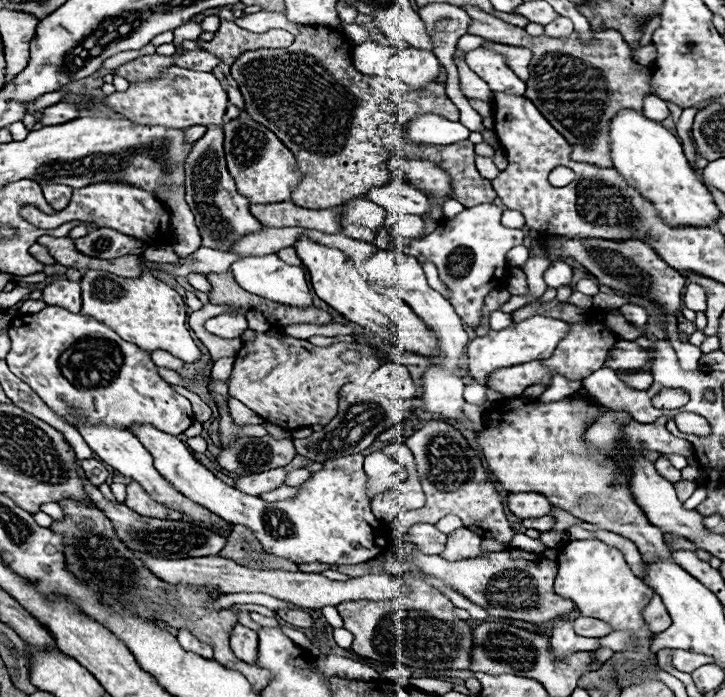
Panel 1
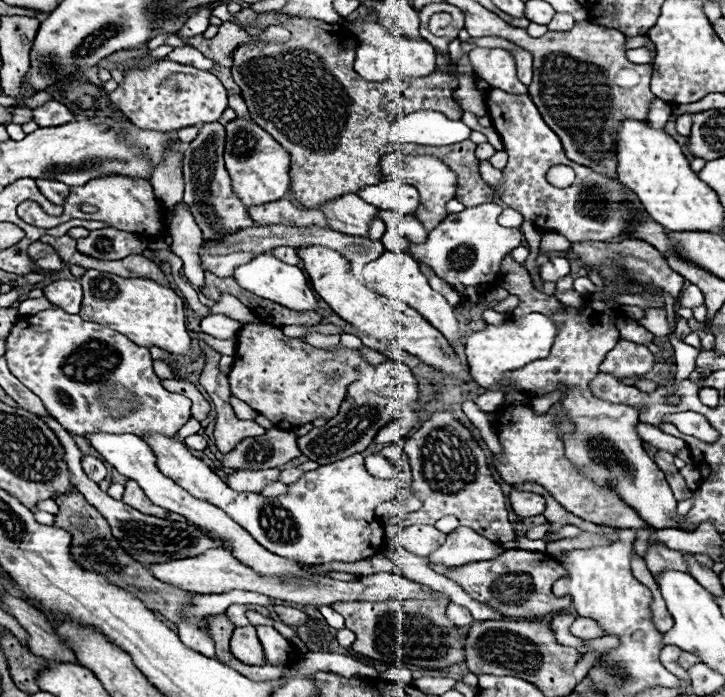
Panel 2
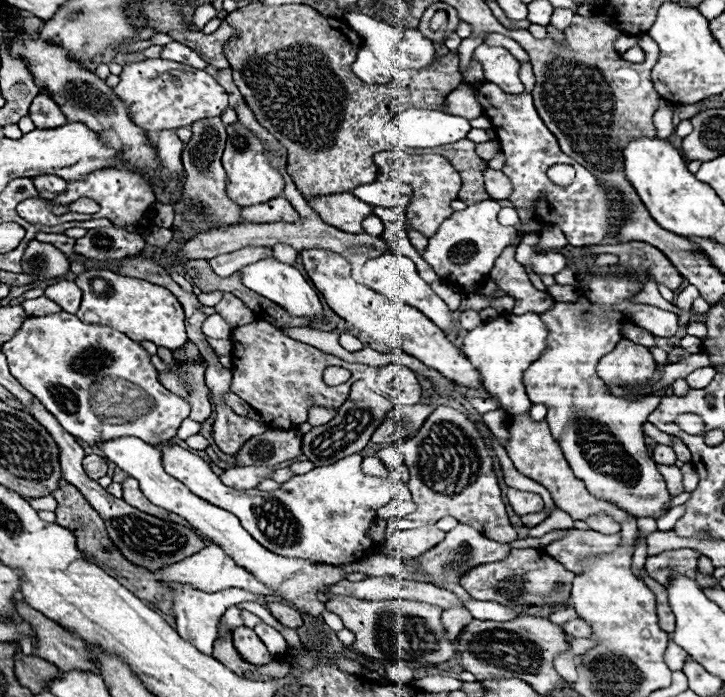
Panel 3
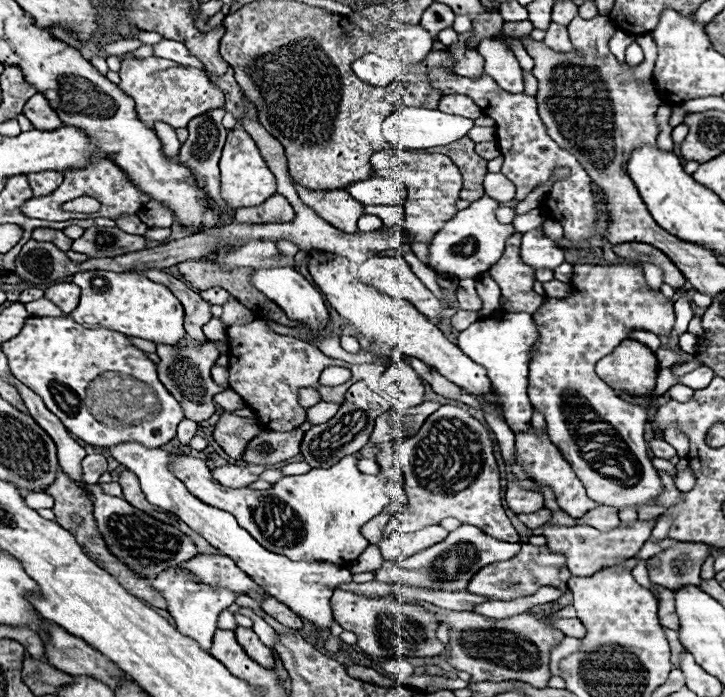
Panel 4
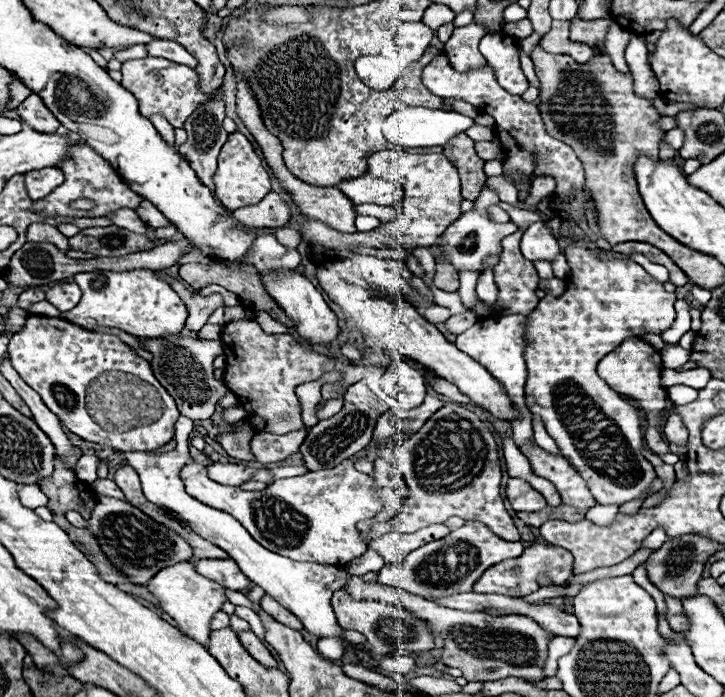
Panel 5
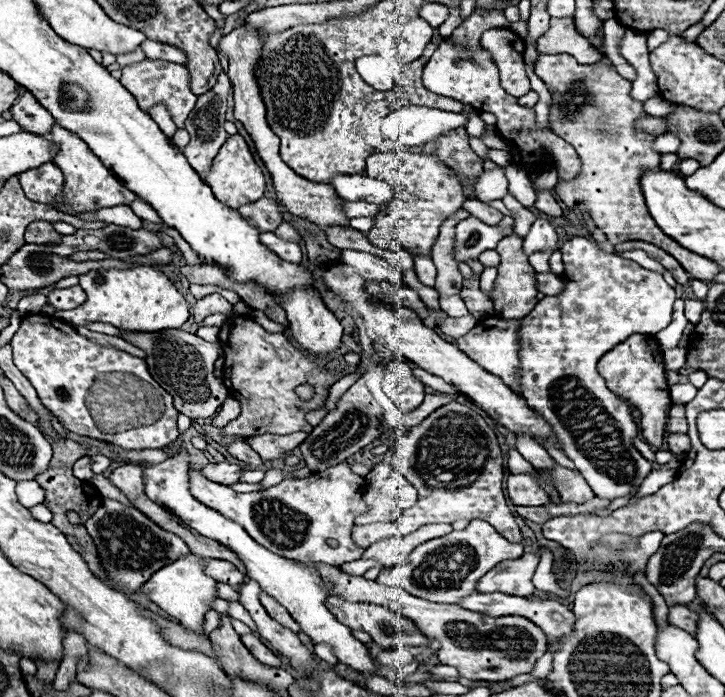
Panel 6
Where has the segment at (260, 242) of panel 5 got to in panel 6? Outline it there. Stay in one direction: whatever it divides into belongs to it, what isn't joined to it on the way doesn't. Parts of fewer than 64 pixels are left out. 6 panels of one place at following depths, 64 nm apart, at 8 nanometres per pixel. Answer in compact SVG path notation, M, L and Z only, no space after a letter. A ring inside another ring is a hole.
M262 232L260 234L260 240L262 244L266 244L272 252L276 252L278 256L282 256L282 260L290 260L294 264L300 264L302 260L302 252L300 252L300 246L298 242L292 242L292 240L282 240L278 238L274 232Z

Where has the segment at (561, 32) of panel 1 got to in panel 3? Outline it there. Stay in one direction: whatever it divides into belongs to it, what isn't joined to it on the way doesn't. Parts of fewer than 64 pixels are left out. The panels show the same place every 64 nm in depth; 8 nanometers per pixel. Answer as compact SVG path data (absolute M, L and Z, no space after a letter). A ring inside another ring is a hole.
M554 8L554 14L552 14L552 22L550 24L556 26L556 28L566 30L570 26L572 18L574 18L574 10L570 10L570 8Z

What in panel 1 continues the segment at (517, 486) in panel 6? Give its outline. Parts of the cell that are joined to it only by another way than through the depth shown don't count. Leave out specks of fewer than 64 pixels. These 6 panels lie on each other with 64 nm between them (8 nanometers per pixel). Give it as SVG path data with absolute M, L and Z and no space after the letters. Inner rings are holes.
M516 492L506 498L510 510L520 518L542 518L550 512L550 502L538 492Z

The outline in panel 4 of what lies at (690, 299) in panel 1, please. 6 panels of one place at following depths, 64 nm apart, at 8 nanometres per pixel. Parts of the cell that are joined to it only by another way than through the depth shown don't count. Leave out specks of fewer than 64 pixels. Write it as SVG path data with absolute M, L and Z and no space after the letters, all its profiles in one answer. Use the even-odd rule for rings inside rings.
M688 290L674 306L676 306L676 324L670 336L682 336L688 330L688 322L692 320L692 310L690 310L690 296L694 296L696 290Z

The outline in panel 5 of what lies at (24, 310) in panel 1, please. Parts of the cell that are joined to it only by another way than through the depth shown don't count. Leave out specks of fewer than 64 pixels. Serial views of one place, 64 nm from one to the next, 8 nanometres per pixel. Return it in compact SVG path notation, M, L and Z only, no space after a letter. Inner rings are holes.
M38 302L38 304L34 304L34 306L30 306L30 310L28 310L30 314L36 314L36 316L48 316L48 318L58 318L60 316L60 310L56 310L50 302Z

